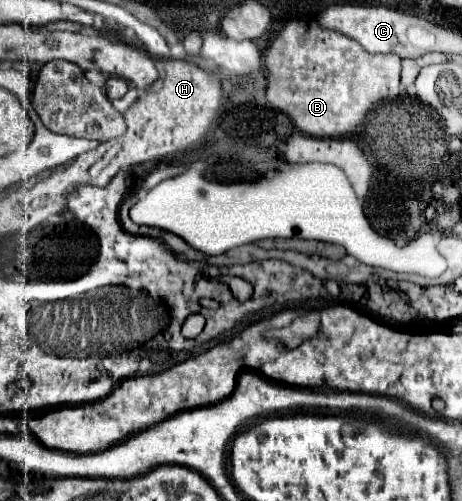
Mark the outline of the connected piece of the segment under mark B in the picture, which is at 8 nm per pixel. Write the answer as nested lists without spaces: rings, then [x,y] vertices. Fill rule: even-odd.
[[[290,21],[286,33],[280,33],[268,47],[264,61],[268,69],[268,87],[266,87],[268,105],[284,111],[302,133],[312,137],[340,137],[344,133],[350,133],[366,119],[366,113],[372,111],[376,103],[380,103],[382,99],[394,99],[402,93],[400,57],[368,53],[366,49],[362,49],[362,45],[358,45],[358,41],[338,31],[324,29],[316,21],[306,25]]]

